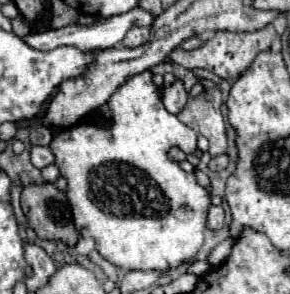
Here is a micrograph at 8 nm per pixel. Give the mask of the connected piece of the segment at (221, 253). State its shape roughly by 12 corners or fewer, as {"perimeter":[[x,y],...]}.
{"perimeter":[[229,239],[221,241],[209,255],[209,265],[221,265],[229,255]]}

